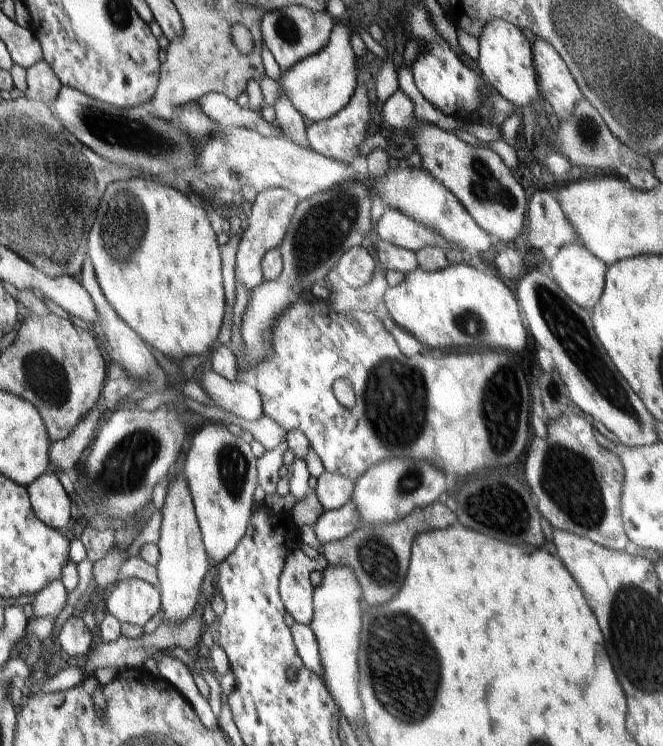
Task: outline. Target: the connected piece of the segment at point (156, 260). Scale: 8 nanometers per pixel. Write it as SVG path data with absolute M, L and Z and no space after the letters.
M141 174L130 177L126 180L112 182L104 190L104 198L100 204L100 210L97 210L98 216L87 237L87 254L92 263L96 280L106 296L114 312L139 334L147 345L163 352L174 362L180 362L186 356L202 356L203 352L213 349L213 345L218 341L218 334L222 328L224 318L224 285L221 265L221 252L217 241L216 232L206 217L206 212L201 206L194 205L186 195L170 186L161 185L152 178L144 177Z

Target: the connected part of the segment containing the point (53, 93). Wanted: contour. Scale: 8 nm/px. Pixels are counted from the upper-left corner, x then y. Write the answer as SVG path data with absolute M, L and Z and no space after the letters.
M42 59L26 70L26 97L34 102L51 105L60 92L60 79Z

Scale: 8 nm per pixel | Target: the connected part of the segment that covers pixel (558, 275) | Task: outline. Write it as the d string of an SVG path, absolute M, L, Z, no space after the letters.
M572 243L561 247L559 252L550 260L550 270L554 282L560 285L562 292L572 302L576 302L580 308L591 312L603 293L606 264L600 258L596 258L592 252L588 252L585 246Z

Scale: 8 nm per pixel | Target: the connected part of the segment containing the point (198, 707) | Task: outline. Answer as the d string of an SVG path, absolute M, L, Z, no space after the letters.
M160 653L155 657L158 676L172 685L187 701L202 724L208 730L218 730L219 725L216 716L210 708L210 703L200 694L191 675L191 671L180 659L172 654Z

